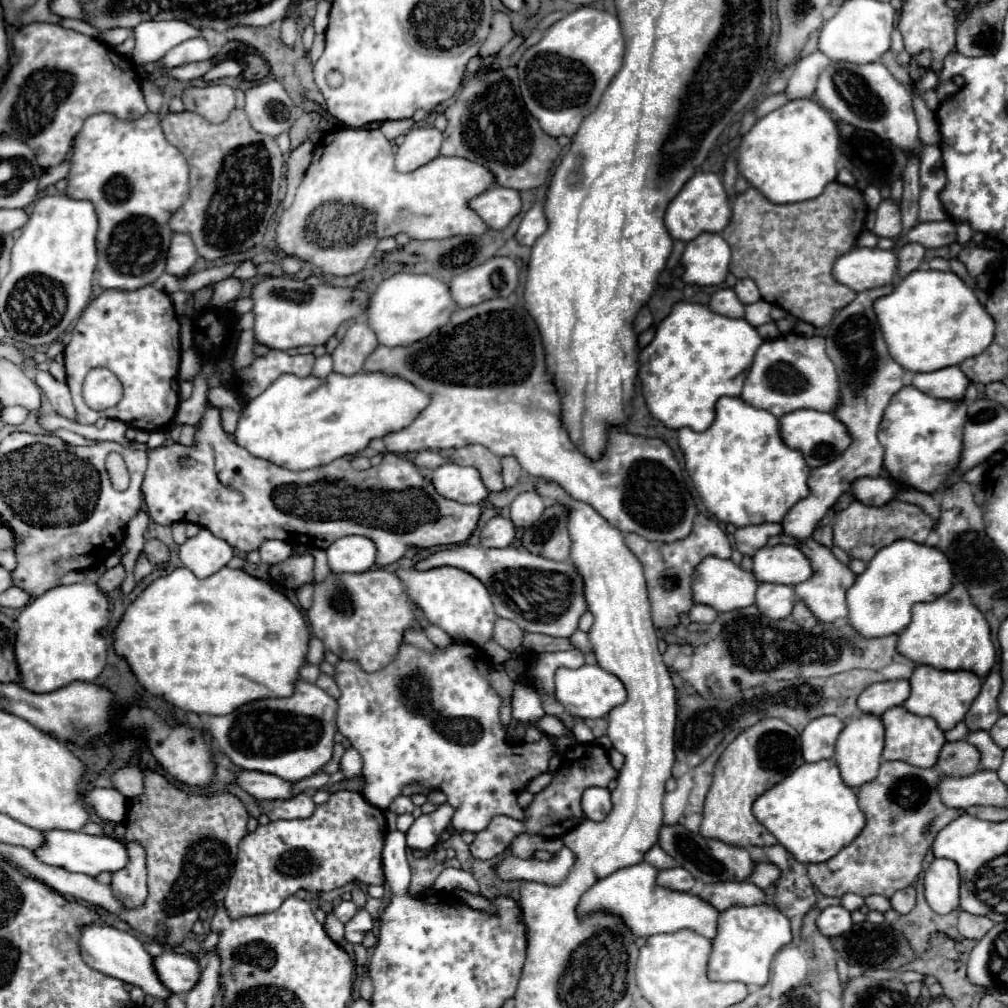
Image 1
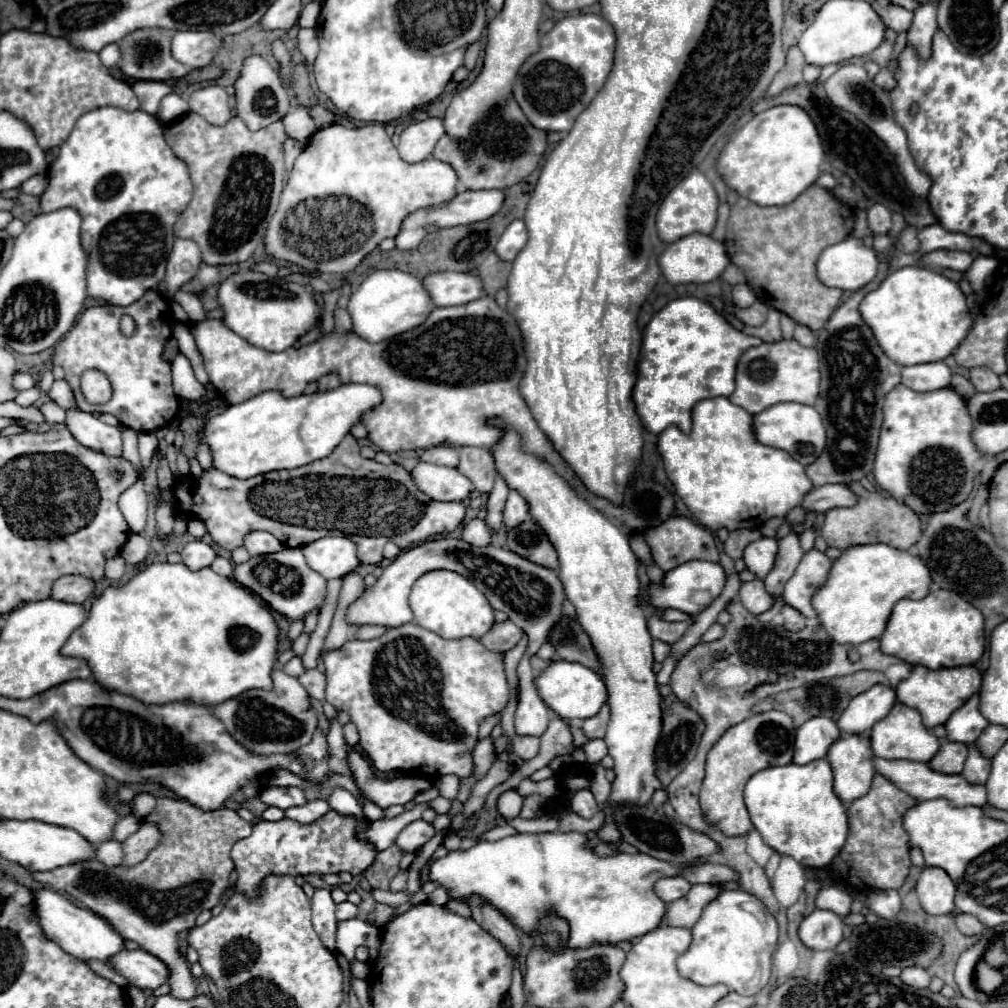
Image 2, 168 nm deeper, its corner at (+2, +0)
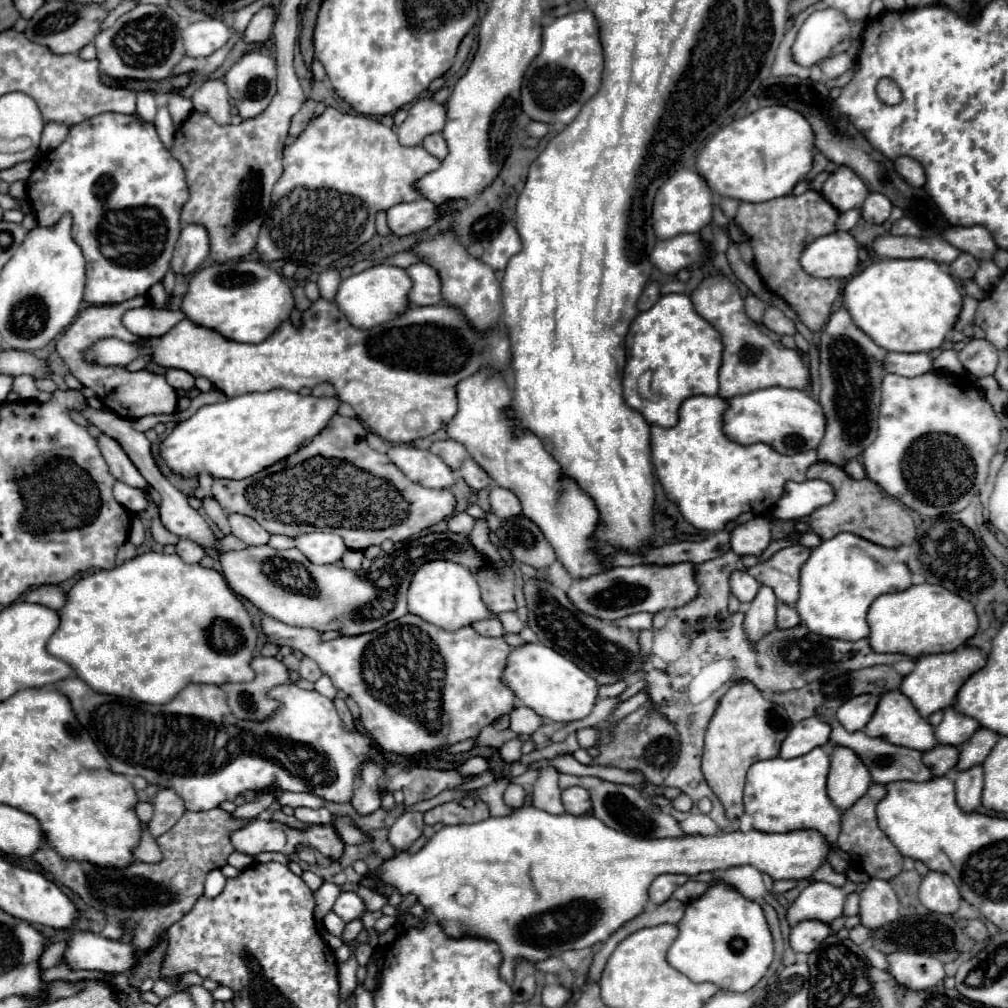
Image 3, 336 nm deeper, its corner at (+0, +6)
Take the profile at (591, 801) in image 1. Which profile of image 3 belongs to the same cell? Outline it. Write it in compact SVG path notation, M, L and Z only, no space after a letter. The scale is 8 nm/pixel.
M569 787L561 791L561 801L563 801L565 811L571 815L585 815L591 809L589 793L583 787Z

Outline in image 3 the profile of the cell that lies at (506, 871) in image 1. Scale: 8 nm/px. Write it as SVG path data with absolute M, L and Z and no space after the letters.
M533 805L519 807L507 817L489 817L481 823L473 825L447 825L439 833L435 833L431 839L425 841L425 845L415 851L399 851L391 859L385 859L375 871L369 871L365 877L371 877L379 881L381 885L393 887L399 895L415 895L417 903L423 905L431 915L437 919L437 923L443 927L447 937L461 939L461 937L479 937L487 941L495 941L501 949L501 967L499 975L505 983L513 983L515 977L515 961L527 959L527 961L543 961L545 949L529 945L519 939L519 925L527 917L539 917L555 905L565 905L573 899L587 899L595 901L599 905L599 917L595 919L595 925L579 937L579 941L573 941L571 945L563 945L563 949L583 949L591 947L595 943L607 941L607 937L619 929L625 921L631 917L637 917L647 901L647 889L651 881L661 875L662 872L672 874L685 874L689 877L702 872L716 872L739 867L739 865L753 865L761 873L767 873L773 879L811 879L813 873L827 861L829 853L827 839L815 831L815 829L799 829L789 833L761 833L761 831L721 831L715 835L683 835L683 837L665 837L665 839L637 839L625 833L619 833L603 821L599 821L593 815L581 815L575 817L571 813L563 815L551 815L547 811L541 811Z

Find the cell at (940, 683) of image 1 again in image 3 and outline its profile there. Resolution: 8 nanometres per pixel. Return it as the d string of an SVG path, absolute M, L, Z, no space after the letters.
M963 645L951 653L937 653L937 655L923 655L917 659L915 663L915 671L909 673L899 691L903 695L907 695L913 703L913 707L919 711L921 717L929 717L931 713L939 711L939 709L945 709L945 707L951 707L953 701L955 701L955 695L957 691L961 689L963 681L967 681L967 677L971 677L971 673L979 671L983 665L987 663L987 657L985 653L981 653L981 649L977 647L969 647L969 645Z

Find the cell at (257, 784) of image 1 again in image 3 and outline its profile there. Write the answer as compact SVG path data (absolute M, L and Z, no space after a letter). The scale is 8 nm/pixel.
M291 791L289 793L281 793L279 795L279 803L281 805L289 805L293 809L297 809L297 807L319 809L319 807L325 805L325 801L319 799L319 797L315 797L313 793L291 793Z

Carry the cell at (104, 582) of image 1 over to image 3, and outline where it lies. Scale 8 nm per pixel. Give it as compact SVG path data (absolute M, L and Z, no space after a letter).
M47 585L47 587L39 587L39 589L33 589L33 591L29 591L27 595L25 595L25 601L27 603L37 603L37 605L45 605L45 607L49 607L49 609L59 609L59 605L63 605L63 597L65 597L65 593L63 591L59 591L57 587L51 587L51 585Z

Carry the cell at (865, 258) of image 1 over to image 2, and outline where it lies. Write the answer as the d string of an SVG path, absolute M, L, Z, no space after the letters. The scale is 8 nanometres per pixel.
M853 235L827 247L817 259L819 279L827 287L837 287L843 291L857 291L865 287L877 275L877 269L877 253Z

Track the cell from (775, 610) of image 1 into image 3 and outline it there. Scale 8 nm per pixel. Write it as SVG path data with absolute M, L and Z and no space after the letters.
M733 571L729 577L729 585L731 585L731 593L743 603L753 601L755 593L761 587L747 571Z

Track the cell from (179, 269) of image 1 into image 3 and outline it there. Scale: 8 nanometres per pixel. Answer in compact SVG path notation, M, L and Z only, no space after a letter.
M185 225L181 229L181 237L175 245L175 253L171 259L171 269L175 273L193 273L209 255L209 235L203 225Z

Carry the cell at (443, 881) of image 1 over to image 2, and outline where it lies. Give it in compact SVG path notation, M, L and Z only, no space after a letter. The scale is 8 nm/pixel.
M471 895L469 905L471 905L473 919L477 923L481 923L481 927L485 927L485 931L489 931L493 937L497 937L507 947L509 953L513 953L513 955L519 953L517 931L501 911L497 911L489 901L485 901L479 895Z

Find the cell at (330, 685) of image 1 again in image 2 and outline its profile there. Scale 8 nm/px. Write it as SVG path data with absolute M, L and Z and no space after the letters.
M309 669L309 671L305 671L299 677L299 681L309 691L309 695L313 699L325 701L325 685L327 685L327 679L325 679L325 673L321 669Z

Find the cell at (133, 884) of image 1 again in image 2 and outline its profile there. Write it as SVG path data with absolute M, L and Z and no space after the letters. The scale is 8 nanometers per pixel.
M141 823L139 831L123 841L121 867L133 867L133 865L141 863L153 851L153 847L159 843L159 839L161 839L161 835L159 835L157 827L153 827L151 823Z

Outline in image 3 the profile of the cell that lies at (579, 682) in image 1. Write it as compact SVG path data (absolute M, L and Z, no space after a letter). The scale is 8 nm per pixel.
M523 643L517 649L511 649L505 669L503 669L505 685L515 693L521 705L533 709L539 717L549 721L577 721L591 713L597 701L595 681L587 677L573 661L567 661L563 655L555 653L551 647L543 643Z

